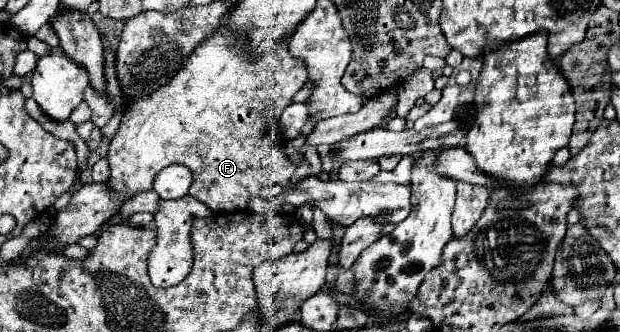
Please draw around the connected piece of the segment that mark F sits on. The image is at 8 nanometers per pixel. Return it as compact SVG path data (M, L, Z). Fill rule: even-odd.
M221 26L211 38L207 38L185 70L175 74L175 80L167 88L159 88L155 96L129 104L123 112L123 122L113 136L107 152L109 162L109 186L119 194L119 200L127 202L133 196L151 190L159 170L171 164L183 164L193 172L193 184L189 196L197 198L213 212L239 212L247 208L251 196L257 196L265 186L273 184L273 176L291 162L283 156L283 132L279 130L281 112L291 104L291 98L303 88L307 72L299 60L287 54L287 40L283 40L275 54L255 58L249 54L245 40L235 38L229 28Z

